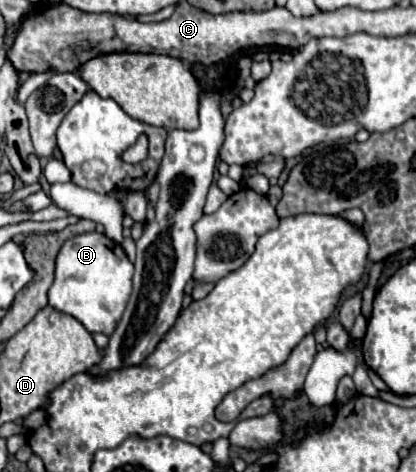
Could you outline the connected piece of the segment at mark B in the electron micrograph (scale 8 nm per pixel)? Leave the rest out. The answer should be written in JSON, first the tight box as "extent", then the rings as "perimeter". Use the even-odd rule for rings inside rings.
{"extent":[49,233,133,335],"perimeter":[[[83,233],[67,239],[55,259],[55,281],[49,289],[49,305],[57,311],[73,315],[89,333],[111,335],[127,297],[131,295],[133,263],[127,259],[121,245],[101,233]]]}

